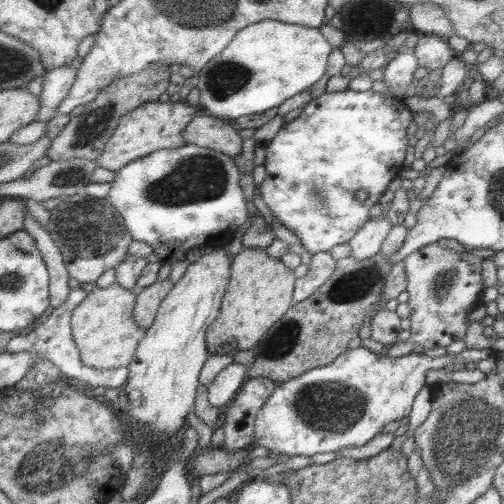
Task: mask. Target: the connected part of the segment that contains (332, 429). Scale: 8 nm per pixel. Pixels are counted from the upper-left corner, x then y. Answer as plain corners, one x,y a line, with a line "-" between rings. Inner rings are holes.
360,346
349,351
346,349
333,362
306,370
295,378
281,382
273,389
255,416
253,444
263,446
274,454
290,457
297,455
313,457
321,452
335,452
345,448
365,446
381,432
385,424
399,421
409,414
415,395
423,385
425,386
425,375
428,370
442,368
448,362
476,363
493,353
491,348
478,350
465,348
457,354
456,359
450,359
447,354
431,358
414,352
395,358
375,354

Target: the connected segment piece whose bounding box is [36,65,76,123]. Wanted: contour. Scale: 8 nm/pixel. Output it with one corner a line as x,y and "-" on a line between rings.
69,65
45,72
38,95
37,121
47,123
56,114
57,107
67,96
75,75
76,69
69,67

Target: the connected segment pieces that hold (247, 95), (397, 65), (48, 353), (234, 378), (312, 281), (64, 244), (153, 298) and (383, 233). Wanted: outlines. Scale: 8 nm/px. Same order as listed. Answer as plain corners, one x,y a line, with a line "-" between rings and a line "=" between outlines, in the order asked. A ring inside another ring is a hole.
260,20
237,31
231,42
216,54
195,75
199,92
198,108
207,109
209,115
232,121
249,114
259,114
277,108
284,100
307,90
326,73
326,64
331,52
329,42
317,28
305,28
297,24
285,24
277,20
=
401,49
397,55
389,63
386,64
383,70
383,78
385,84
390,86
388,94
399,100
405,98
405,90
411,84
413,72
417,70
418,62
412,50
=
71,288
68,292
66,300
59,306
55,307
51,314
43,320
39,326
27,331
17,332
15,336
11,337
6,345
5,351
10,353
21,352
38,352
40,356
50,360
58,369
61,374
68,378
73,378
75,381
81,380
92,387
104,386
105,388
118,388
127,378
128,368
117,367
114,369
94,369
85,366
80,361
80,356
72,339
70,320
72,312
82,301
86,293
80,288
=
234,362
227,365
206,386
209,404
218,407
231,402
246,379
243,365
=
319,252
311,257
306,274
294,280
291,305
313,294
334,271
336,260
329,252
=
81,193
59,202
51,211
46,230
60,251
68,276
79,283
95,283
101,273
115,268
127,256
132,242
123,218
111,208
107,198
92,198
=
166,278
164,281
155,281
136,292
136,302
132,313
133,321
139,329
147,330
151,327
157,314
159,304
171,290
173,284
=
382,214
377,218
368,219
365,225
351,238
351,241
347,241
347,245
350,248
347,258
365,260
369,256
378,254
383,239
389,235
389,231
393,226
389,222
389,218

